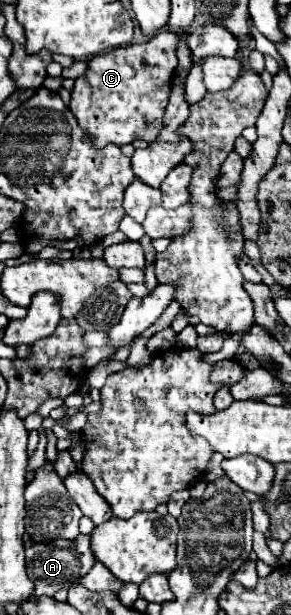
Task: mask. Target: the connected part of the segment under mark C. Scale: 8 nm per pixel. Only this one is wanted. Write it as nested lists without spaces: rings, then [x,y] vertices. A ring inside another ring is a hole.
[[[160,32],[142,44],[126,44],[106,54],[98,54],[88,62],[86,74],[76,78],[70,110],[78,126],[98,146],[114,142],[118,146],[136,138],[154,142],[164,126],[164,110],[170,96],[170,78],[178,62],[174,62],[174,34]]]

